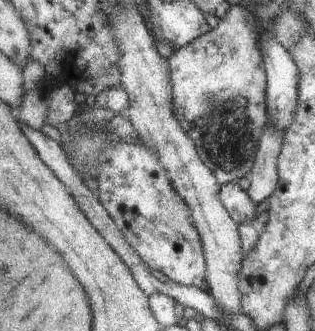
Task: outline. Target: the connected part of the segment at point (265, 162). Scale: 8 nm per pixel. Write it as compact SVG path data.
M272 121L265 129L264 135L261 139L261 146L257 157L258 165L254 167L254 183L250 189L250 195L256 203L262 203L276 193L279 184L279 159L285 144L284 131L280 130Z

